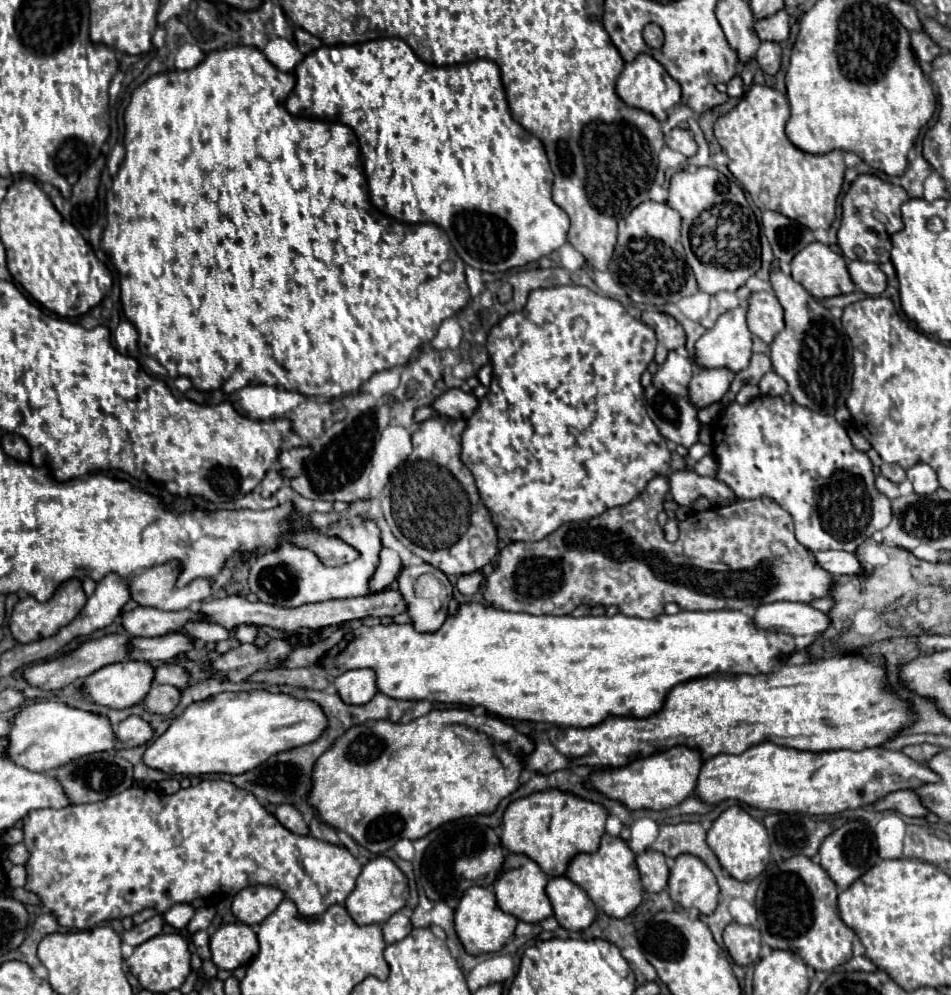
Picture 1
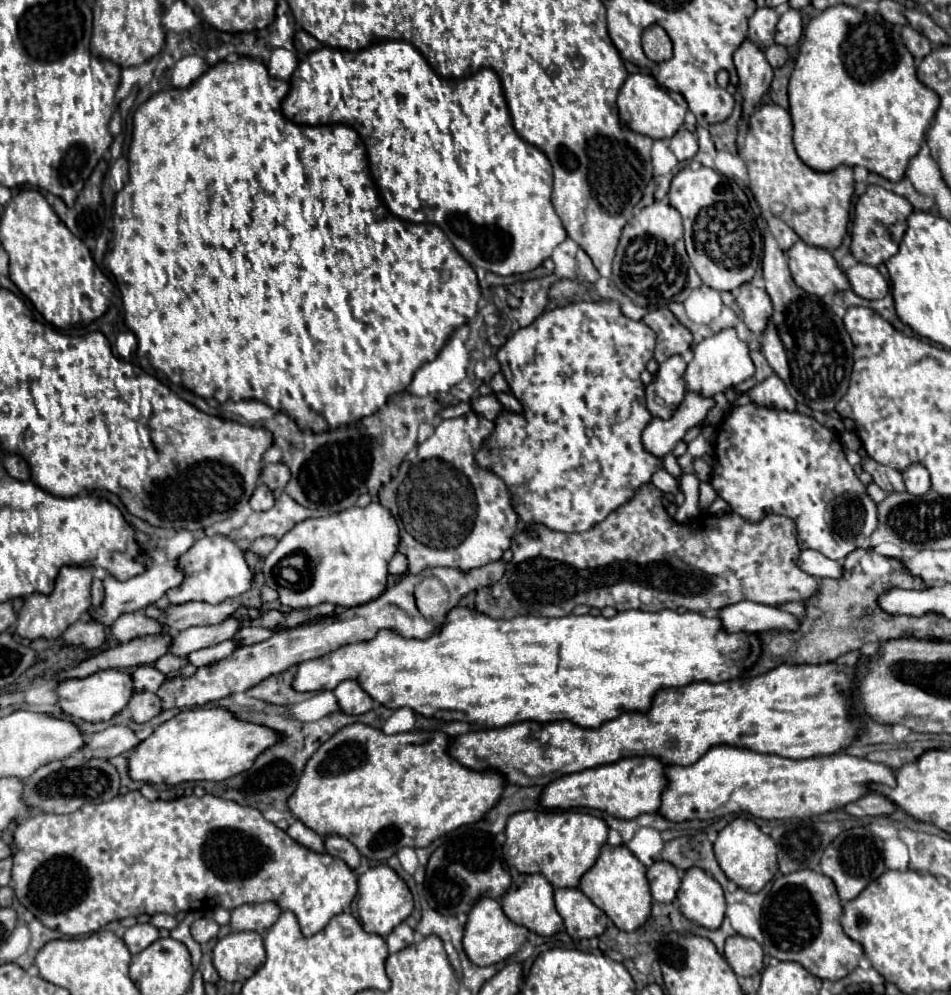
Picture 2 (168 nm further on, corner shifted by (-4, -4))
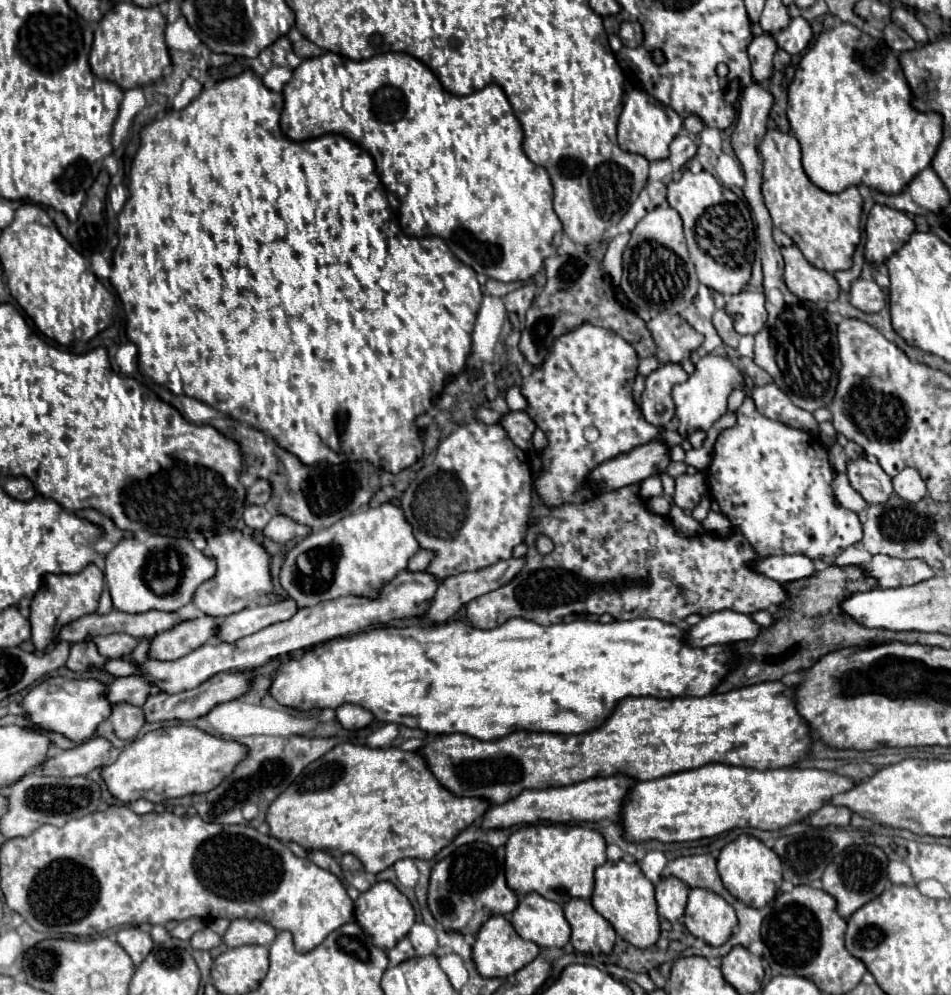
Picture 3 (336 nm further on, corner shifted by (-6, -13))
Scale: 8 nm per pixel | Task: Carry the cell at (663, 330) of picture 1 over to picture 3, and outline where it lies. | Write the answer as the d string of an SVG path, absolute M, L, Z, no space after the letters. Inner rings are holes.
M659 313L647 323L647 329L653 335L657 345L657 361L665 363L683 363L691 357L695 349L701 347L703 335L699 335L683 317L677 313Z

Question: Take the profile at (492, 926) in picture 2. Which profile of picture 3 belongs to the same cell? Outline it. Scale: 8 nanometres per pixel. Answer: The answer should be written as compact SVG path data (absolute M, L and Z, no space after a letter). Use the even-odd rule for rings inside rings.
M503 915L489 917L481 925L481 929L477 933L477 939L473 943L473 961L477 965L477 971L483 977L501 977L501 979L505 979L505 977L513 975L515 971L519 971L529 961L533 961L537 957L537 953L539 953L539 947L533 941L521 939Z

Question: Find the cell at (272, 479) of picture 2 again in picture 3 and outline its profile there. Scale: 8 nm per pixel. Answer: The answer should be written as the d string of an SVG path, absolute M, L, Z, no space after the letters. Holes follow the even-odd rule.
M259 479L255 485L251 485L247 489L247 501L255 503L255 505L265 505L271 499L271 485L267 485L267 481Z

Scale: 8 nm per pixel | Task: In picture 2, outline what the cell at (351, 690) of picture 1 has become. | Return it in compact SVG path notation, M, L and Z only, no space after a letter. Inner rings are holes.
M355 680L341 682L333 694L345 714L365 714L373 708L371 696Z

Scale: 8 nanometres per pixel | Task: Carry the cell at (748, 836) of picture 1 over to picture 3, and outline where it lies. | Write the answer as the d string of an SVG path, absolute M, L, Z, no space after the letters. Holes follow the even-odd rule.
M739 835L735 841L725 845L717 859L717 869L727 891L751 907L765 907L781 887L781 859L773 849L753 835Z

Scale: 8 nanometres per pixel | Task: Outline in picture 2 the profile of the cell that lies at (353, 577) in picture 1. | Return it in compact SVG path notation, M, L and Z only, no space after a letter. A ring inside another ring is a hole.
M371 502L365 508L353 506L343 512L323 516L323 518L309 518L291 528L275 546L275 550L263 562L265 584L279 592L279 600L291 608L313 608L323 602L331 602L335 606L353 608L359 604L367 604L381 596L387 588L387 564L397 552L401 542L399 526L391 512L381 506L379 502Z

